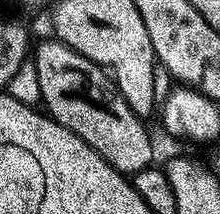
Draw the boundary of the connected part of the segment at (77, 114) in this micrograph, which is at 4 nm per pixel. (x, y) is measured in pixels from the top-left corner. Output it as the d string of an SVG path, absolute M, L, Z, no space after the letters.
M49 39L34 46L33 62L39 73L42 104L50 118L71 129L121 174L132 175L150 166L154 162L153 143L147 125L127 105L112 76L61 40Z

